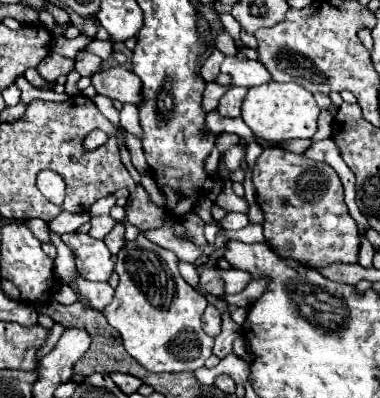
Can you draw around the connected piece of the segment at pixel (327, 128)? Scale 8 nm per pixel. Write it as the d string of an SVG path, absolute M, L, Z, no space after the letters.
M322 110L318 116L318 132L312 136L312 140L326 140L332 136L332 116L330 112Z

